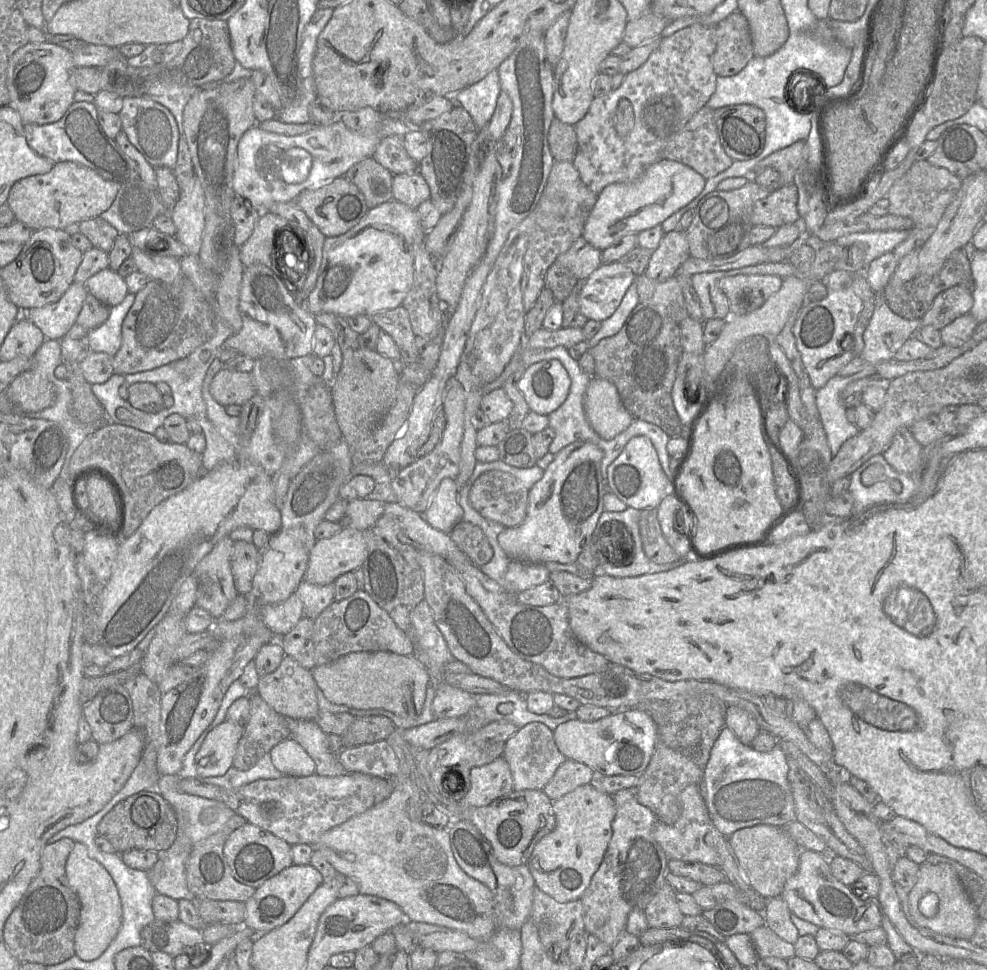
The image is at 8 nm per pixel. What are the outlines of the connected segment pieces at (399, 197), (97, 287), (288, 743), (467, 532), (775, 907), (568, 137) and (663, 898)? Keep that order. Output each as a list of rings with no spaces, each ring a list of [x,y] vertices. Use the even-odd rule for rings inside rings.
[[[417,171],[408,174],[398,174],[393,177],[393,200],[417,209],[424,201],[430,199],[430,188]]]
[[[109,268],[91,276],[85,285],[89,293],[109,307],[120,304],[128,294],[124,278]]]
[[[292,737],[277,744],[271,751],[271,760],[283,775],[308,777],[315,774],[316,764],[306,750]]]
[[[461,520],[454,526],[450,536],[457,547],[478,568],[492,559],[493,549],[480,527]]]
[[[781,896],[768,899],[763,912],[765,924],[781,939],[794,944],[799,938],[799,933],[790,915],[791,911]]]
[[[555,117],[549,129],[548,143],[555,161],[573,162],[578,148],[573,125],[563,123]]]
[[[665,883],[644,908],[648,927],[675,928],[680,927],[684,915],[676,901],[676,891]]]

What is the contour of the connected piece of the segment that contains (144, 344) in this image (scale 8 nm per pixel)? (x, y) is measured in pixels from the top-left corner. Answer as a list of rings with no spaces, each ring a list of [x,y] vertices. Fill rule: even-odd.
[[[182,273],[182,279],[175,284],[160,280],[148,280],[135,300],[122,324],[122,343],[113,357],[114,374],[127,375],[148,371],[188,357],[208,341],[215,333],[215,318],[209,302]]]

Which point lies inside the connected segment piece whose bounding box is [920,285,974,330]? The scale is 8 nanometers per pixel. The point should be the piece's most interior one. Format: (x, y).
(956, 301)

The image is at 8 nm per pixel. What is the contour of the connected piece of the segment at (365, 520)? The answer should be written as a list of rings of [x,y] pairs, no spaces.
[[[369,499],[350,501],[345,516],[339,521],[342,528],[349,527],[359,531],[371,528],[384,513],[386,503]]]

